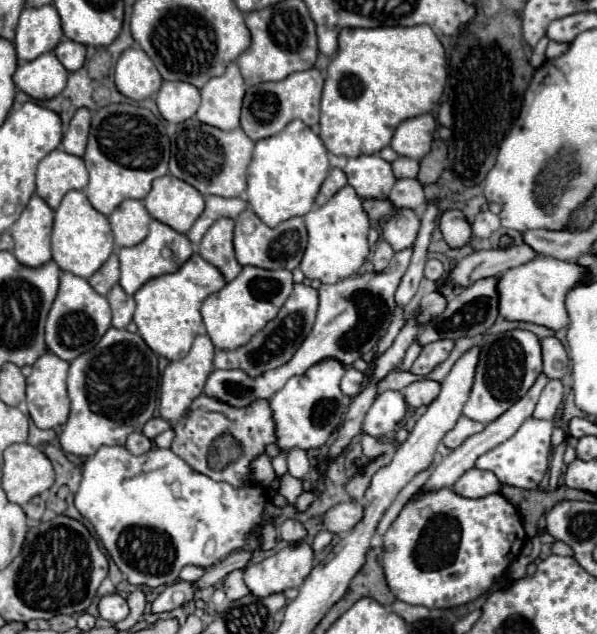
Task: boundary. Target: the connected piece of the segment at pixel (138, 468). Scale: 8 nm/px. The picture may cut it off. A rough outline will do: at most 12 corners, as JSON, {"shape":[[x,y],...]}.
{"shape":[[171,450],[87,458],[75,508],[127,582],[211,568],[263,524]]}

